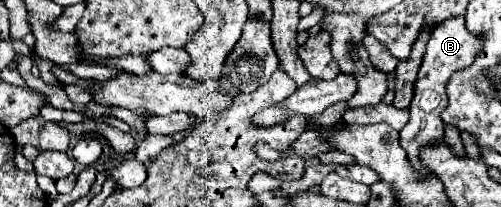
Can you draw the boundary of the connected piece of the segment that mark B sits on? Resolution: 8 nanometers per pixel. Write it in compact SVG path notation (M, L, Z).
M450 17L442 21L442 25L434 27L430 41L426 45L426 53L422 59L422 67L420 67L416 85L414 85L414 99L410 103L410 121L400 131L400 143L406 149L410 161L416 165L416 169L422 167L418 159L418 149L422 145L442 141L444 137L444 123L440 119L440 113L448 105L446 81L450 79L454 71L470 67L474 63L474 57L478 55L478 49L482 49L482 41L478 43L478 37L474 37L474 33L468 33L464 25L464 17Z

